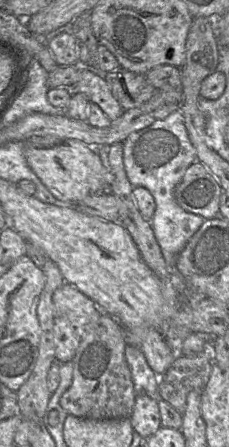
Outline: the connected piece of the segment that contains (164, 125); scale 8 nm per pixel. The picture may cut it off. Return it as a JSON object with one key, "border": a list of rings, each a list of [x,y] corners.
{"border":[[[179,110],[142,130],[131,133],[123,142],[123,163],[129,182],[133,187],[146,188],[155,200],[155,212],[150,224],[169,268],[169,279],[170,275],[181,275],[176,268],[177,257],[205,221],[202,216],[182,209],[174,196],[177,184],[195,161],[196,151],[190,142]]]}

